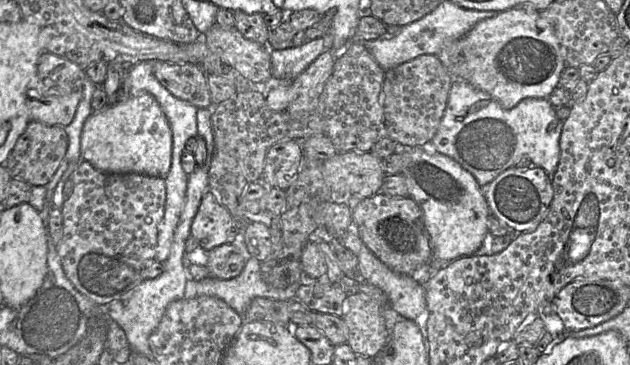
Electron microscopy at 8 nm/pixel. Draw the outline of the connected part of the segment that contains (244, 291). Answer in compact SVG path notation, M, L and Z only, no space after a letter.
M251 257L242 272L232 279L218 279L212 276L202 280L187 280L184 298L192 299L199 296L211 296L223 300L234 309L244 320L246 311L251 301L256 297L264 297L276 301L290 301L296 299L299 284L292 284L285 289L278 289L268 285L261 277L261 262Z

